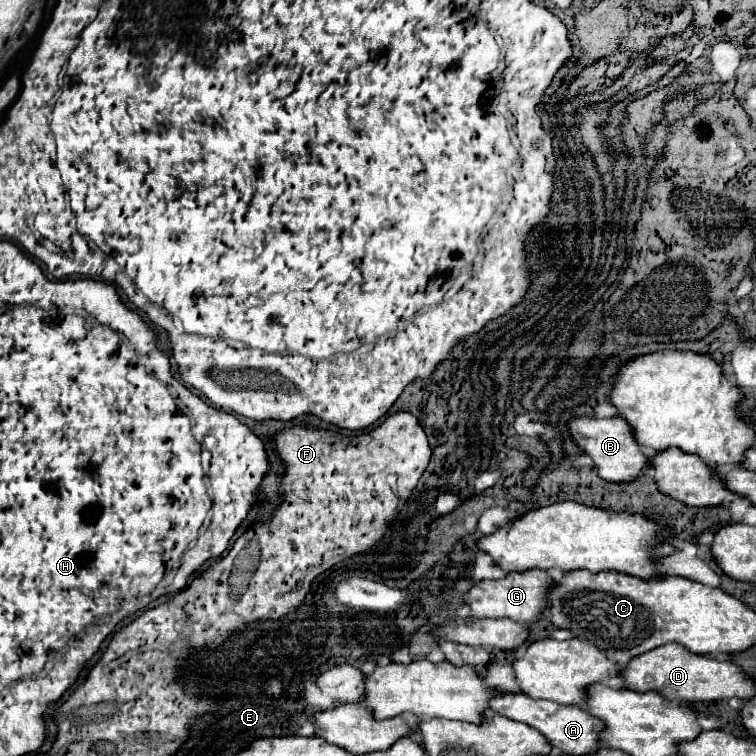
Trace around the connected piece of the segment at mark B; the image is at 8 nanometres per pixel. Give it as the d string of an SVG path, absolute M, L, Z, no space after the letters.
M575 416L567 422L567 430L581 452L593 460L597 474L607 482L629 482L641 474L643 466L647 466L647 456L639 450L629 424L625 424L623 418Z

